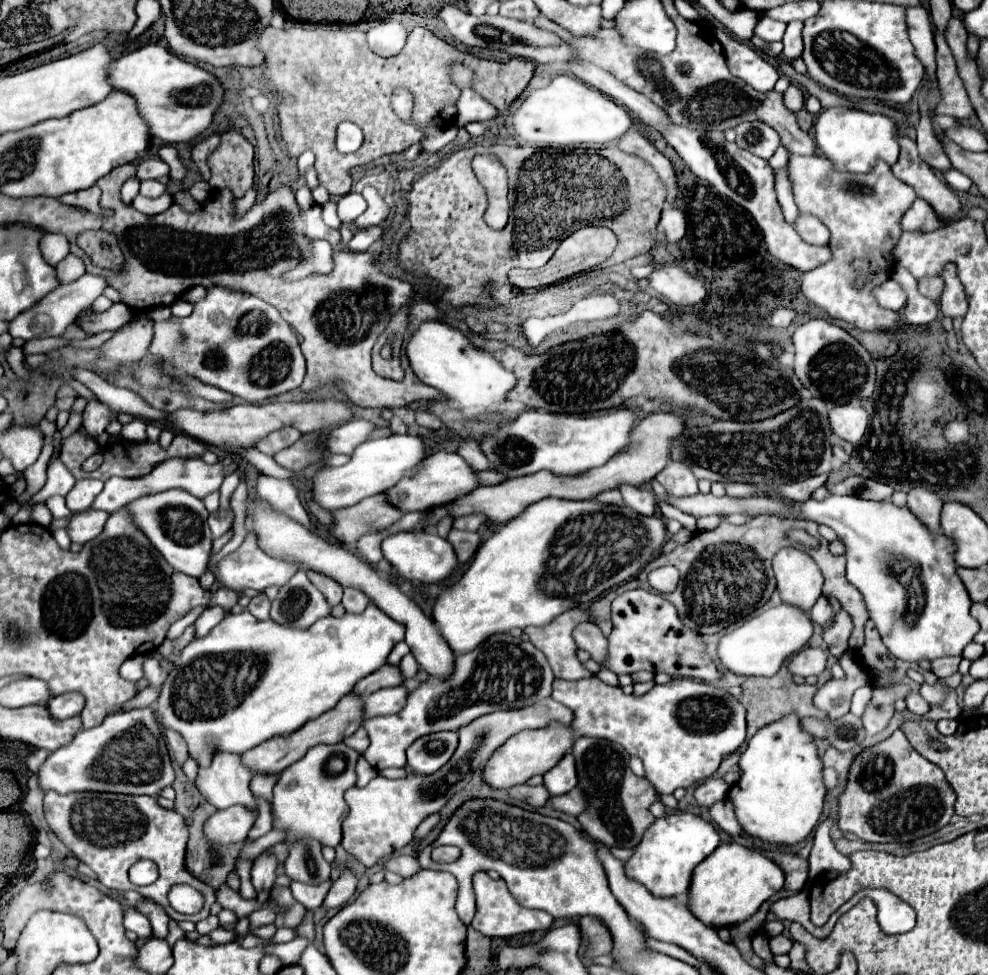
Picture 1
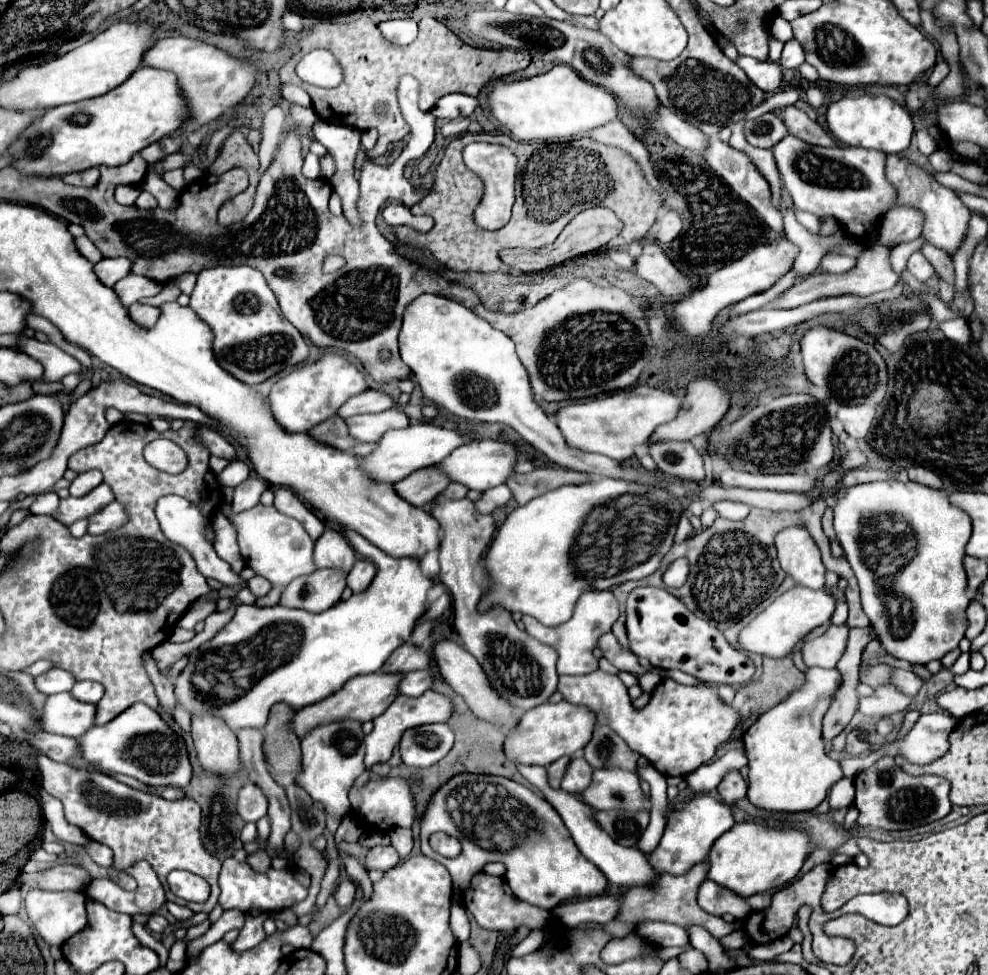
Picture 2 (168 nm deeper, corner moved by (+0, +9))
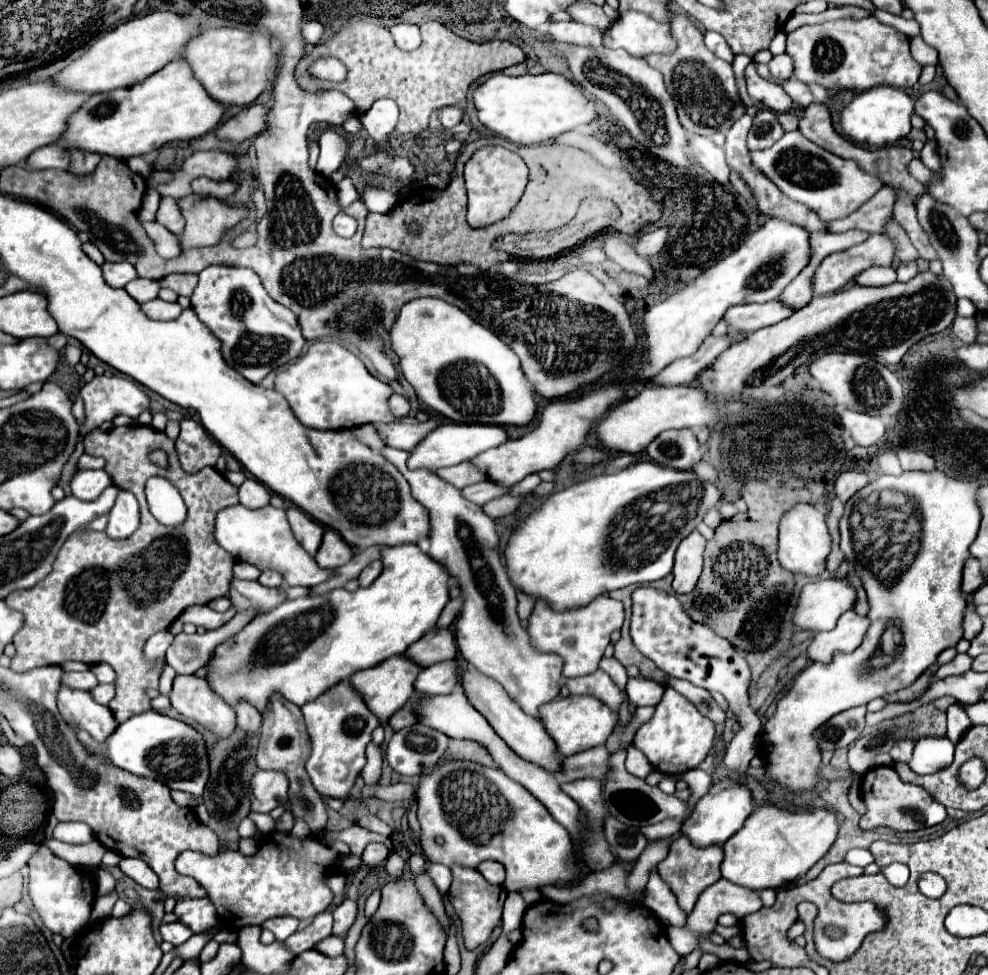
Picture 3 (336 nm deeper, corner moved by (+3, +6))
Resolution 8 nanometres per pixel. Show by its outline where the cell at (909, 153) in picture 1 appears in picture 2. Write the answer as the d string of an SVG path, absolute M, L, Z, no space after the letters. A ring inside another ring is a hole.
M888 155L888 159L886 159L886 177L896 187L896 205L916 207L924 215L922 235L912 243L904 243L904 245L894 247L894 251L890 255L892 269L896 273L904 271L904 265L906 265L908 257L922 247L922 241L928 241L928 243L944 249L948 255L954 255L958 251L958 247L964 243L964 239L966 239L968 221L970 221L970 215L972 215L968 211L968 207L964 207L960 197L952 189L946 189L940 183L936 183L934 177L928 171L924 171L922 167L910 163L910 161L906 161L906 159L898 157L898 155Z

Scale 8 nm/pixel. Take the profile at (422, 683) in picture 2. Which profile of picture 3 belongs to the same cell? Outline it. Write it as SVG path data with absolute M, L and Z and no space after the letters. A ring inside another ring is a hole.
M445 660L441 664L433 664L419 672L415 680L415 692L429 696L449 694L455 684L457 684L457 662Z

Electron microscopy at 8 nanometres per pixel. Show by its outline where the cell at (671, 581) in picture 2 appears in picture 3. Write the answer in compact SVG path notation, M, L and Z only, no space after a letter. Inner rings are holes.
M693 530L687 538L681 540L673 566L673 576L675 576L673 590L677 594L687 594L689 590L695 588L703 566L705 542L707 540L697 530Z

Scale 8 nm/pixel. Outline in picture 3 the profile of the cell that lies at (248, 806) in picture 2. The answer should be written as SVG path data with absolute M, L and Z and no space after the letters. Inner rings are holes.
M257 770L251 778L251 812L271 812L275 806L285 804L289 782L281 772Z

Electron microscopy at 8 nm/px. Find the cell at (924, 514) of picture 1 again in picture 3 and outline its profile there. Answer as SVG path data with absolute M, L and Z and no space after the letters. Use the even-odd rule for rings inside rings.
M901 450L899 452L899 460L903 470L935 470L935 460L931 456L927 456L925 452L915 452L915 450Z

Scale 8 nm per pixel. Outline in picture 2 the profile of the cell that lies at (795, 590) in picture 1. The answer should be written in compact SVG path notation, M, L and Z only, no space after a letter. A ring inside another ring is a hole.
M788 527L776 535L778 561L782 569L802 587L824 587L824 565L820 549L804 527Z

